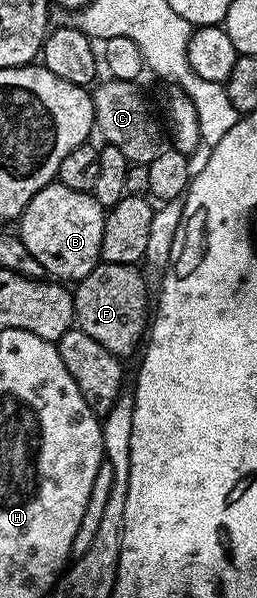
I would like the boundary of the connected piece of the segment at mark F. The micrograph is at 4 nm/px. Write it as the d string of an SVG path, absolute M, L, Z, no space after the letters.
M102 262L92 270L92 274L77 281L72 292L76 327L84 330L84 334L96 338L96 342L100 342L104 350L119 358L127 358L134 351L137 353L148 332L152 296L146 293L146 280L138 270L132 264Z

